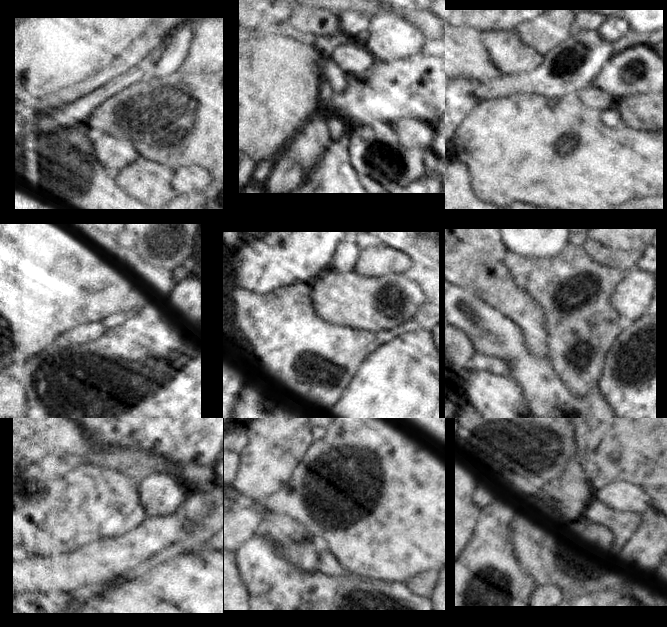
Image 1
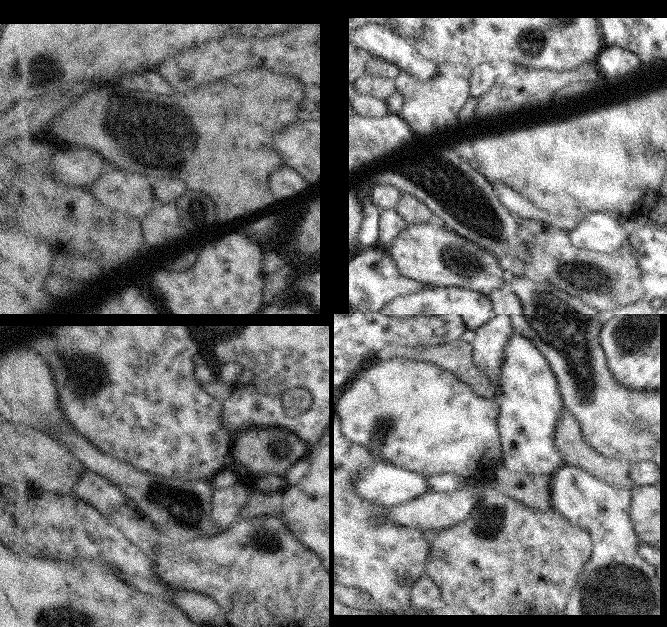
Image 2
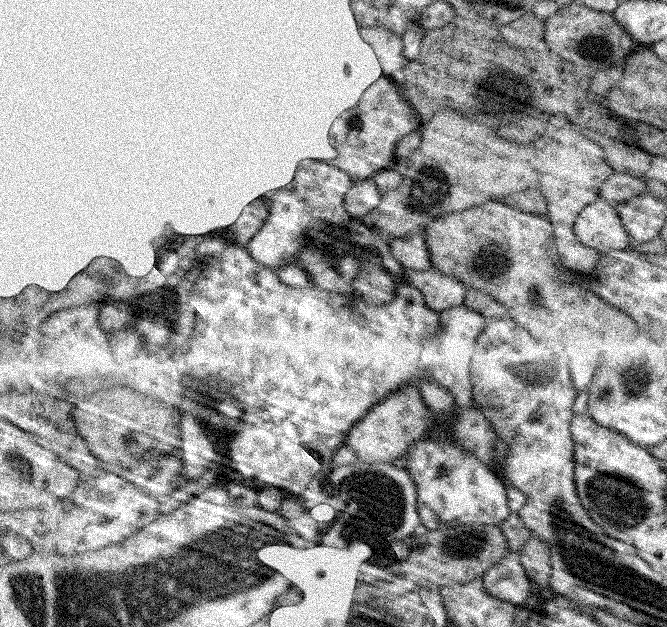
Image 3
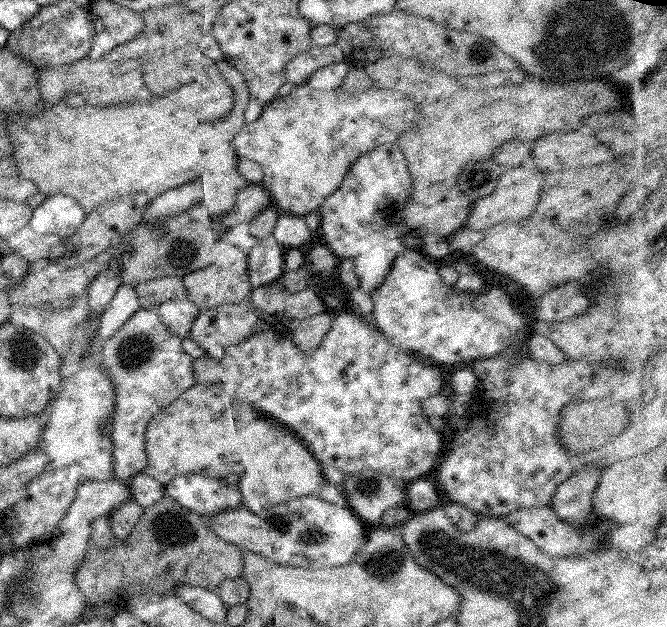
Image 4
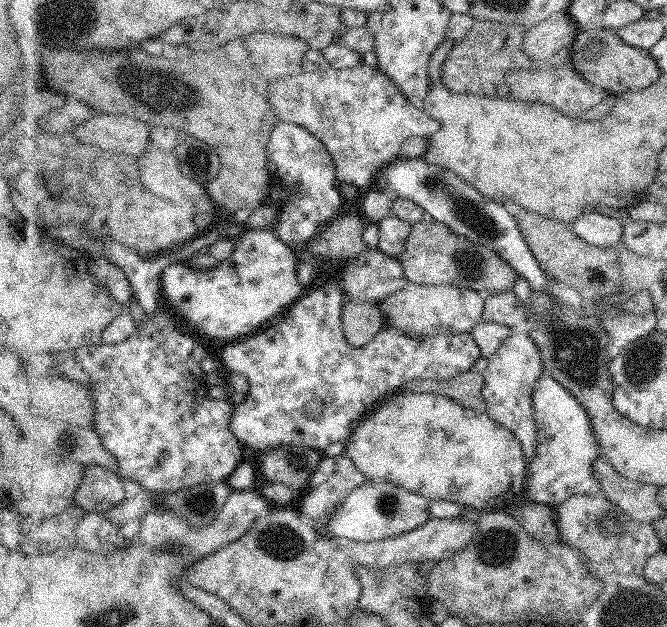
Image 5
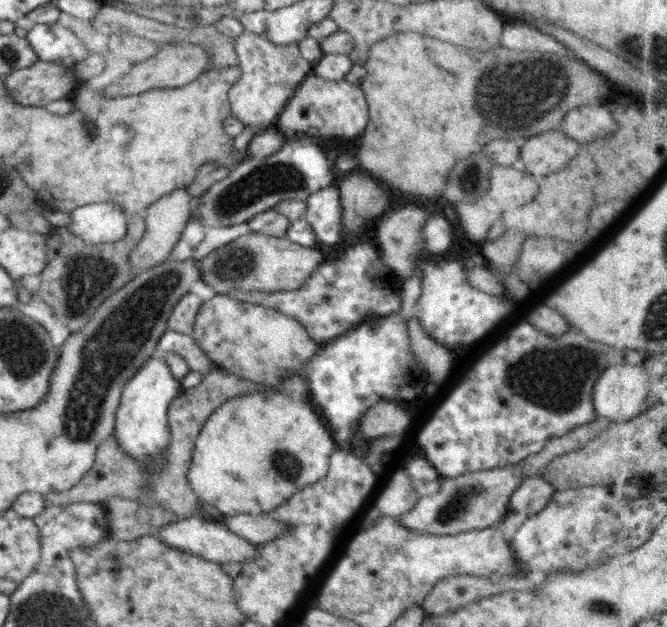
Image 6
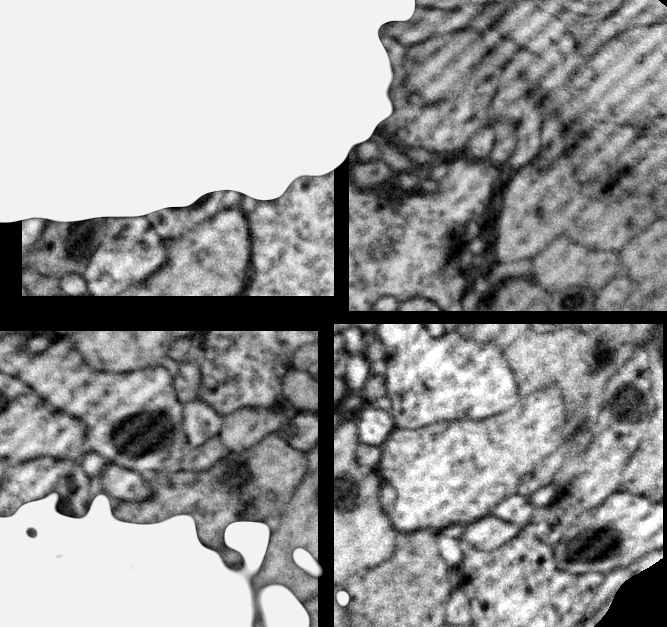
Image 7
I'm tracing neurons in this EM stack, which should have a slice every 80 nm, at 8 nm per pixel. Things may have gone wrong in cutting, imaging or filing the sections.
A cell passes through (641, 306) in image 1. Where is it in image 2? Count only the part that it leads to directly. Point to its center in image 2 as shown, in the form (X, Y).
(660, 253)

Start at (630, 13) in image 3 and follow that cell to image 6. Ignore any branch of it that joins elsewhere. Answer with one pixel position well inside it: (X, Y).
(54, 43)

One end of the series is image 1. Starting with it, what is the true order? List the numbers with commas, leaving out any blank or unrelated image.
1, 6, 2, 5, 4, 7, 3

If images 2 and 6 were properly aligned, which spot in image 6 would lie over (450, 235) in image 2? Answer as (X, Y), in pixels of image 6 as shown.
(232, 241)

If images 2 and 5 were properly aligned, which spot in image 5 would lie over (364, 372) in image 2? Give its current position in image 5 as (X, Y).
(379, 402)

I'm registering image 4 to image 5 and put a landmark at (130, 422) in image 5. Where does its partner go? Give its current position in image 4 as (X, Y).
(538, 443)

